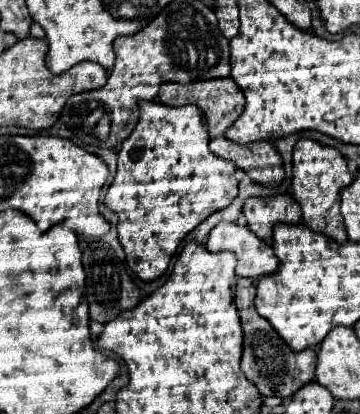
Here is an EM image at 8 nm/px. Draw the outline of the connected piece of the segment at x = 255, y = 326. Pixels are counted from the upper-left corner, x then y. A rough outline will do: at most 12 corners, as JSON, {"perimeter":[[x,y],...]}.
{"perimeter":[[237,286],[241,370],[263,396],[291,398],[315,380],[313,348],[293,352]]}

